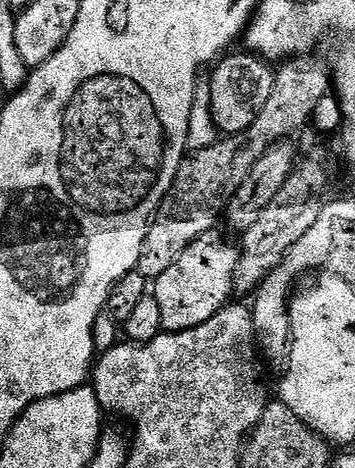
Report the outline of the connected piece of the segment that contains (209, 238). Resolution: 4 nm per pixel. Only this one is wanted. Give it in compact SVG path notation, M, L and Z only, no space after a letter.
M215 230L200 234L200 238L196 238L192 246L188 246L188 250L184 250L184 254L180 254L177 260L169 265L168 272L169 275L170 272L174 275L178 294L174 312L182 319L183 325L202 324L231 303L233 296L230 295L236 292L239 253L240 248L237 243L233 244L232 241L226 240L222 230Z

